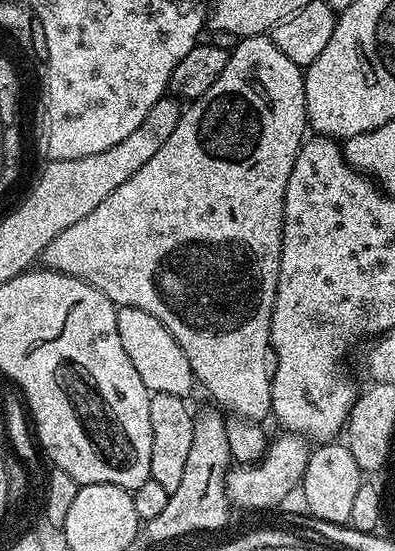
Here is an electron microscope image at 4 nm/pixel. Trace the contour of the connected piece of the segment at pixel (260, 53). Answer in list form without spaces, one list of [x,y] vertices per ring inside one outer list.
[[[270,35],[245,36],[239,45],[231,49],[230,56],[225,62],[225,68],[211,86],[200,97],[190,101],[182,109],[177,130],[169,134],[165,146],[133,174],[133,178],[125,178],[97,210],[85,214],[81,222],[73,222],[69,230],[61,230],[49,246],[45,246],[41,257],[44,269],[60,272],[78,280],[89,282],[105,298],[109,298],[119,308],[136,308],[145,310],[145,314],[153,314],[173,334],[173,338],[181,346],[185,358],[189,358],[191,373],[196,378],[198,387],[211,392],[211,396],[220,404],[220,409],[228,408],[228,413],[244,416],[246,420],[256,422],[266,421],[266,416],[272,415],[271,407],[271,378],[272,365],[269,363],[271,352],[271,315],[277,294],[279,281],[279,255],[283,249],[283,199],[285,186],[289,182],[289,174],[293,170],[293,162],[297,162],[297,154],[303,146],[303,141],[309,132],[307,107],[305,106],[305,72],[297,62],[285,58],[281,50],[271,40]]]

